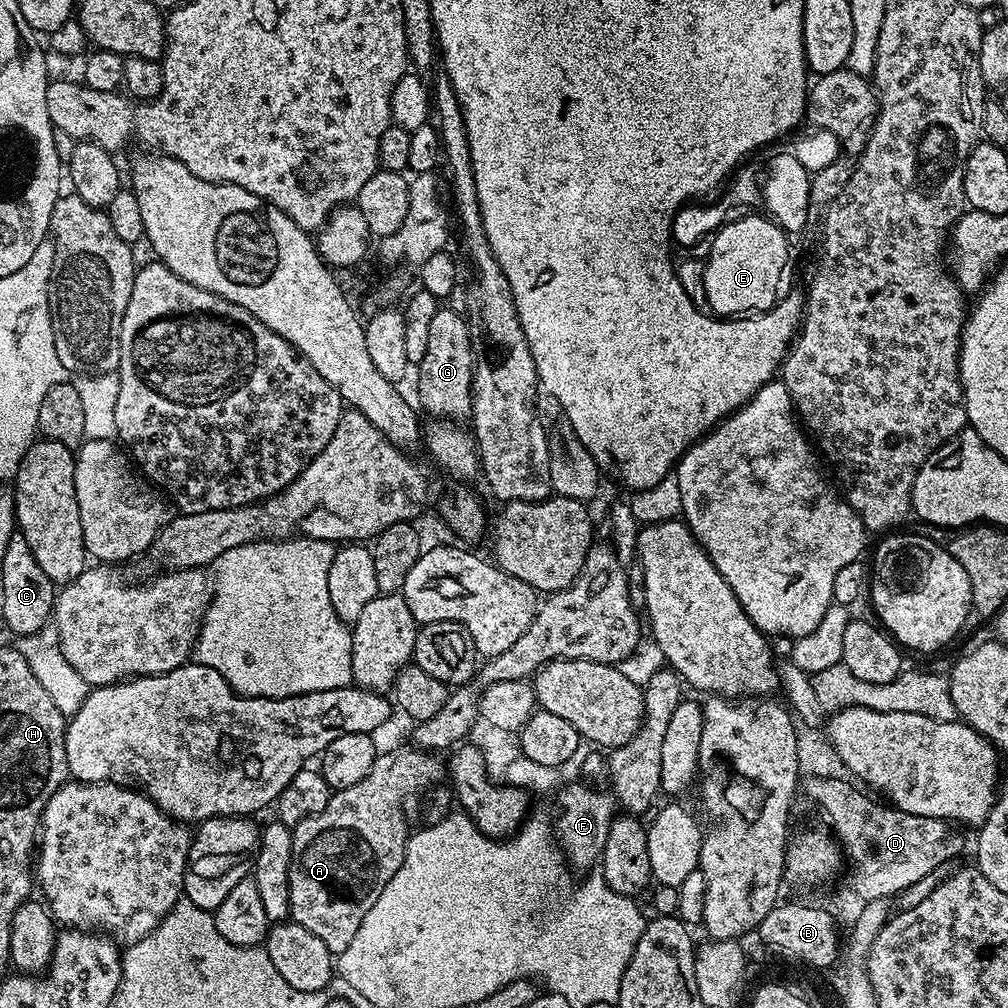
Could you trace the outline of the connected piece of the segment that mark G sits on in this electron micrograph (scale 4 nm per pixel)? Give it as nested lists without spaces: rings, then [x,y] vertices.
[[[437,307],[430,321],[430,342],[426,342],[426,358],[418,365],[420,377],[416,388],[420,391],[419,407],[429,412],[429,417],[464,422],[472,414],[472,362],[474,353],[468,321],[452,308]]]

